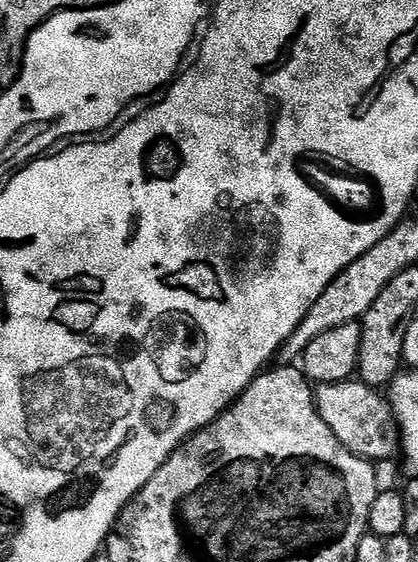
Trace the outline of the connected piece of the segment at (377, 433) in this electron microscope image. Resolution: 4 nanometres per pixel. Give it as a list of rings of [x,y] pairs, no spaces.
[[[358,378],[318,383],[313,393],[313,401],[319,410],[319,418],[327,422],[327,430],[331,430],[331,434],[339,438],[341,445],[360,460],[392,461],[393,455],[401,452],[401,430],[397,426],[393,406],[378,389]]]

